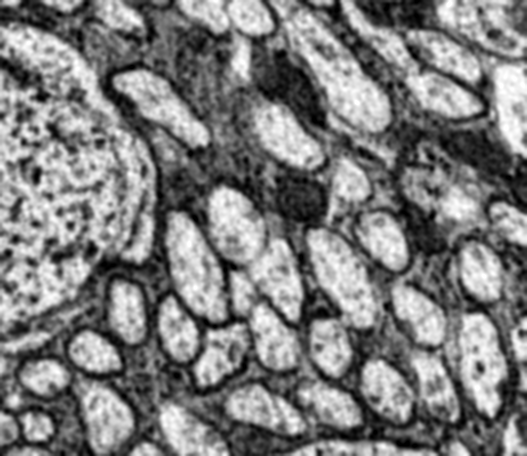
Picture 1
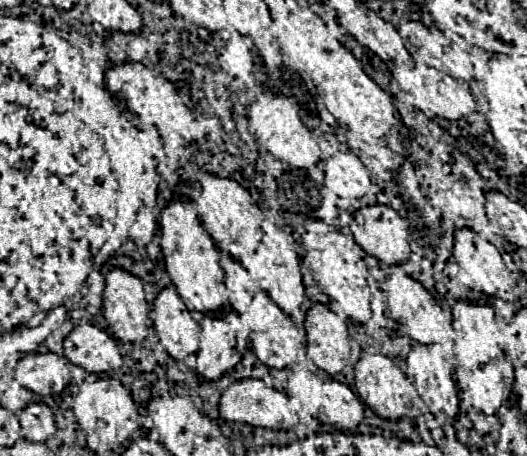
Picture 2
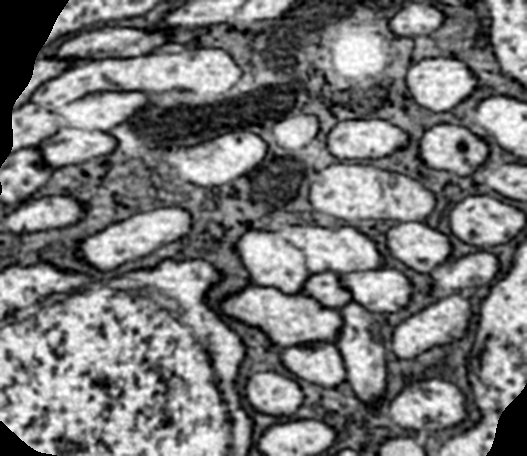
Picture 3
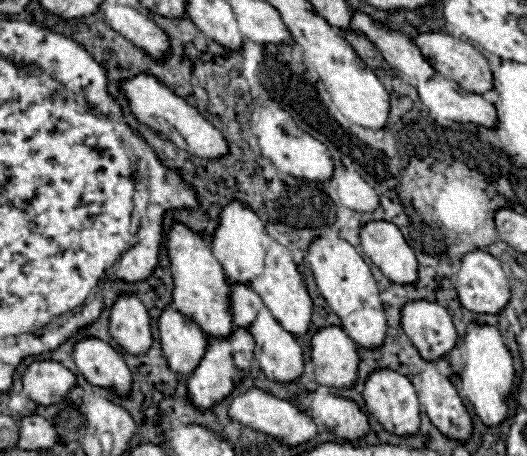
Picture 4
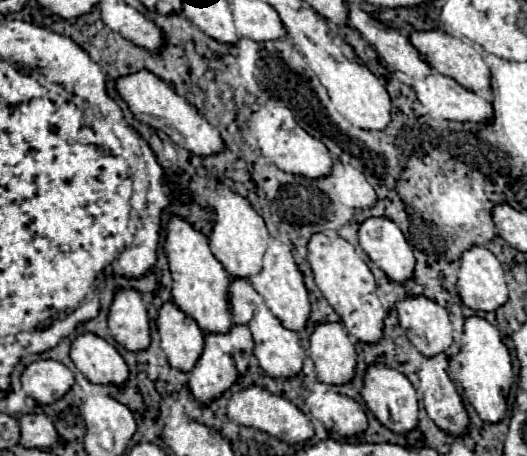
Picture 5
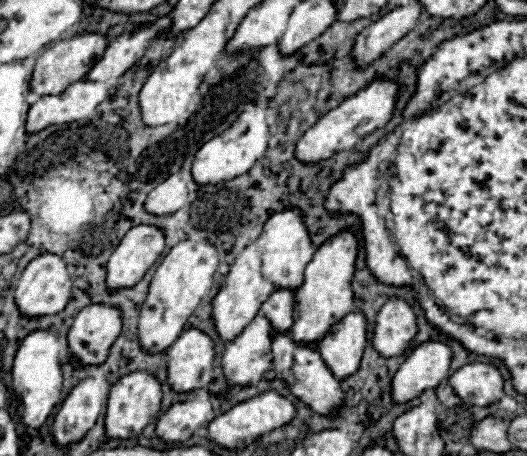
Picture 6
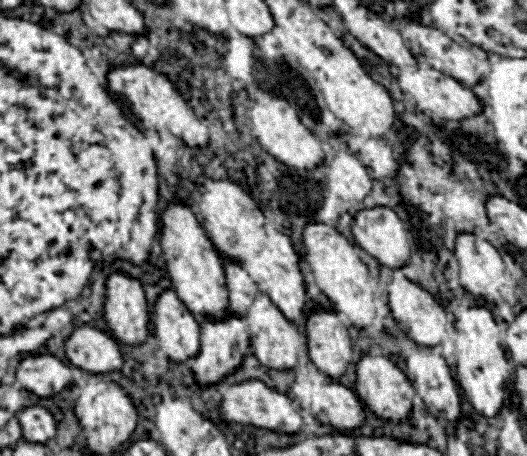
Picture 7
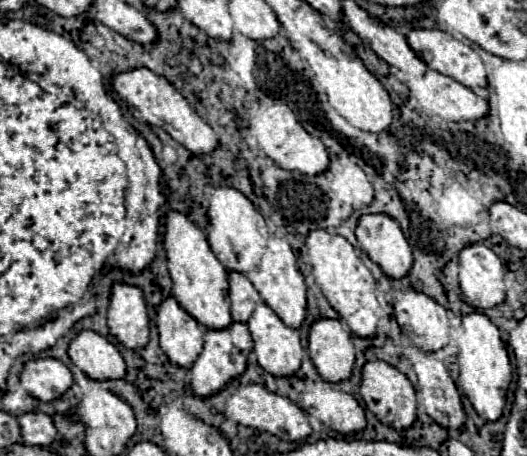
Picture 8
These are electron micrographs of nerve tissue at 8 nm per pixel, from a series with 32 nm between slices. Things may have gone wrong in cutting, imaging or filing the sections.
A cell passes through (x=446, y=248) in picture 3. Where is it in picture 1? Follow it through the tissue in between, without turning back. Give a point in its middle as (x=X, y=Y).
(x=330, y=347)

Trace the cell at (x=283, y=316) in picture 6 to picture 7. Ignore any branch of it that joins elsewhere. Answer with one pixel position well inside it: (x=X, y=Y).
(x=242, y=292)

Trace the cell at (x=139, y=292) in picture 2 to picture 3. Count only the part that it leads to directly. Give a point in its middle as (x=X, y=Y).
(x=270, y=392)

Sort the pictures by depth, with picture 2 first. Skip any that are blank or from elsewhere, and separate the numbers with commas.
2, 7, 1, 8, 5, 4, 6, 3

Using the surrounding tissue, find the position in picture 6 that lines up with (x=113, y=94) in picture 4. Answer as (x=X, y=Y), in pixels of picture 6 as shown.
(x=413, y=94)

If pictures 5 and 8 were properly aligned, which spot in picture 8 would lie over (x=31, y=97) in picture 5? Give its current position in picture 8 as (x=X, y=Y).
(x=31, y=97)

